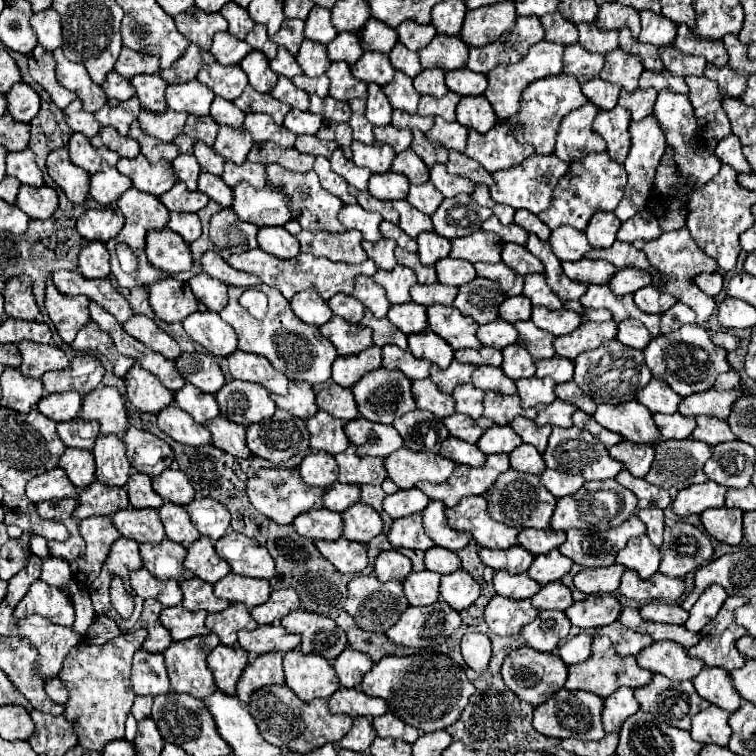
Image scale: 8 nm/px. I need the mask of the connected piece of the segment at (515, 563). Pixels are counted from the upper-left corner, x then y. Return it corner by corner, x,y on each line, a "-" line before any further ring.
512,546
508,550
480,548
478,556
486,566
490,566
494,570
508,570
510,574
526,572
534,560
534,556
528,550
524,550
522,546

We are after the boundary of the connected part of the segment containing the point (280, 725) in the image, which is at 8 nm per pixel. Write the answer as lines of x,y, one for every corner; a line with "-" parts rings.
286,684
258,688
250,696
250,714
256,720
266,742
278,748
290,748
300,754
308,754
324,744
336,744
352,728
352,718
348,714
332,714
326,700
300,700

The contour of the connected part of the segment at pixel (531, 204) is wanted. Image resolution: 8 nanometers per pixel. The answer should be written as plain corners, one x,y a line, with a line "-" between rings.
534,154
534,158
528,158
526,162
522,162
522,166
494,172
492,176
494,176
496,184
490,188
490,196
498,204
508,204
516,210
526,208
532,214
540,214
542,210
546,210
546,206
550,206
550,194
558,182
558,178
562,178
562,174
566,174
566,170
568,170
568,164
558,162
558,158
554,158
554,154
550,154
550,156

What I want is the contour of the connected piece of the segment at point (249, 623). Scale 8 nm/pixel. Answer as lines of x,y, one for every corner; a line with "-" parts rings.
230,604
222,612
208,614
206,618
208,630
212,630
222,644
234,644
238,630
254,630
258,624
252,620
250,610
242,604

